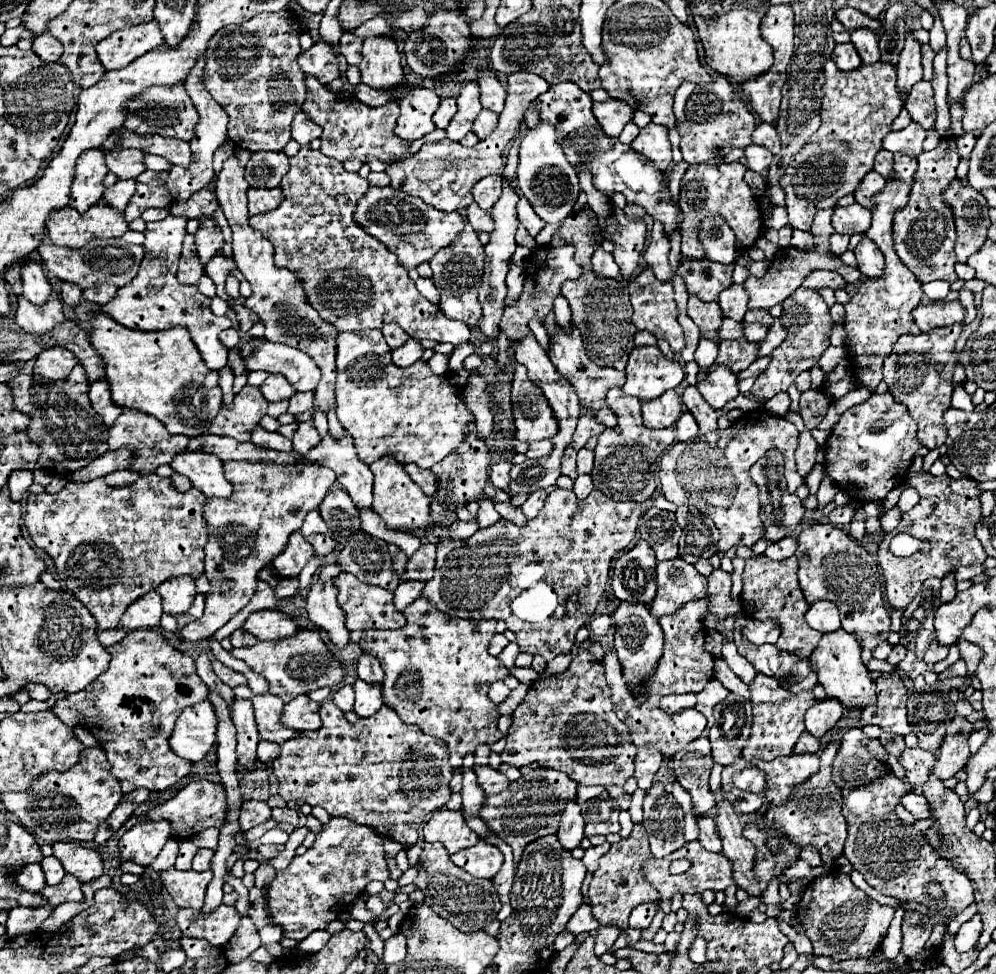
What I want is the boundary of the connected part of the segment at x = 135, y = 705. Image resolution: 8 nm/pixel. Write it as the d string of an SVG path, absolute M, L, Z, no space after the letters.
M155 629L129 631L123 641L109 647L109 653L109 669L85 691L59 699L53 713L69 727L81 723L91 731L113 763L111 771L123 793L139 787L163 791L183 779L191 769L191 761L177 757L169 747L175 721L185 707L203 701L209 689L205 689L205 683L195 673L195 661L171 647Z

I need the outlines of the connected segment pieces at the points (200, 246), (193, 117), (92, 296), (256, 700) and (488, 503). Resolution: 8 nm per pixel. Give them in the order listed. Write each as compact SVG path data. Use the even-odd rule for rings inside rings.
M203 215L199 217L201 225L199 231L195 233L195 245L197 245L197 257L201 259L203 265L209 263L209 259L213 259L213 255L217 251L221 251L223 247L223 235L217 229L217 223L211 215Z
M173 85L173 87L153 87L147 93L133 97L129 103L125 103L127 107L127 123L123 123L125 127L129 127L131 131L137 133L157 133L163 137L175 137L175 139L183 139L183 141L191 141L195 135L195 125L197 125L197 109L193 107L191 97L185 91L185 85Z
M97 285L97 287L85 289L83 299L87 299L89 303L95 303L95 305L105 305L105 303L111 301L115 291L117 291L115 285Z
M239 685L233 689L237 699L249 699L255 707L255 721L259 727L261 739L269 739L273 743L285 743L293 737L297 737L295 729L287 729L281 723L281 713L283 713L283 701L277 695L263 693L255 695L247 685Z
M477 499L477 503L479 503L479 513L477 513L477 519L479 519L479 525L481 527L489 527L489 525L493 525L501 515L495 511L495 507L493 507L493 501L491 499Z

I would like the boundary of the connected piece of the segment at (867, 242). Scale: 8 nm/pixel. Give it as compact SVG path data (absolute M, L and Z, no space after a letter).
M861 239L861 243L855 247L855 257L857 257L857 267L867 279L879 279L883 275L883 255L877 249L877 245L871 239Z

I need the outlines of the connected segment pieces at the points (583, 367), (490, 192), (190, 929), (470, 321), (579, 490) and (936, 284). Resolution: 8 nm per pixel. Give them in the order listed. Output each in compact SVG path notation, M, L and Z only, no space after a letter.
M561 329L559 333L553 333L549 335L549 349L547 349L547 355L551 359L551 363L555 365L557 373L563 375L575 389L575 393L579 395L579 401L581 401L581 409L589 409L595 419L605 425L605 427L617 427L617 419L613 415L613 411L609 409L607 401L605 401L605 395L611 387L621 387L625 383L625 373L621 371L613 371L611 367L597 367L585 353L585 347L583 347L583 339L579 335L579 329Z
M489 175L489 177L483 177L479 183L475 183L475 187L471 189L473 193L473 199L475 203L489 211L489 207L493 207L493 203L501 197L501 185L503 185L503 179L499 175Z
M219 905L207 915L191 908L179 908L177 927L189 937L207 939L215 947L223 947L239 927L239 913L229 905Z
M465 223L465 229L453 239L453 243L447 245L445 249L437 251L435 257L429 261L429 265L433 269L433 283L441 293L439 309L443 311L443 315L447 319L463 321L467 327L479 325L481 305L477 301L477 291L481 287L481 277L483 277L483 263L485 263L483 259L485 259L483 245L481 245L477 233L473 231L473 227L469 227L469 223Z
M579 475L575 479L575 487L573 487L577 499L585 499L591 491L593 491L593 481L591 481L591 475Z
M931 281L931 283L923 285L921 289L931 301L943 301L949 293L949 283L947 281Z

